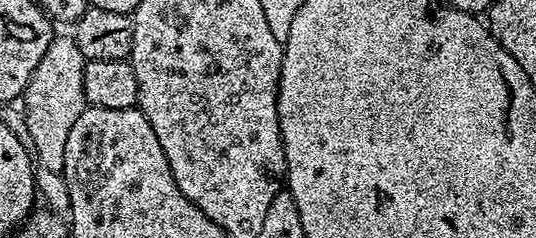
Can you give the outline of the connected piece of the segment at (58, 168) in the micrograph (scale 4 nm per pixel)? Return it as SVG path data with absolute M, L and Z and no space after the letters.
M57 35L50 42L50 46L46 50L46 54L42 54L42 62L38 62L38 66L34 70L34 74L28 83L28 89L24 91L22 97L22 105L24 104L24 112L28 115L28 136L32 139L31 147L34 149L34 160L37 165L46 170L54 170L55 172L63 172L64 155L66 154L66 137L70 134L70 126L74 126L74 122L78 122L78 118L86 107L84 98L84 65L86 61L82 50L78 50L75 39L71 35Z

